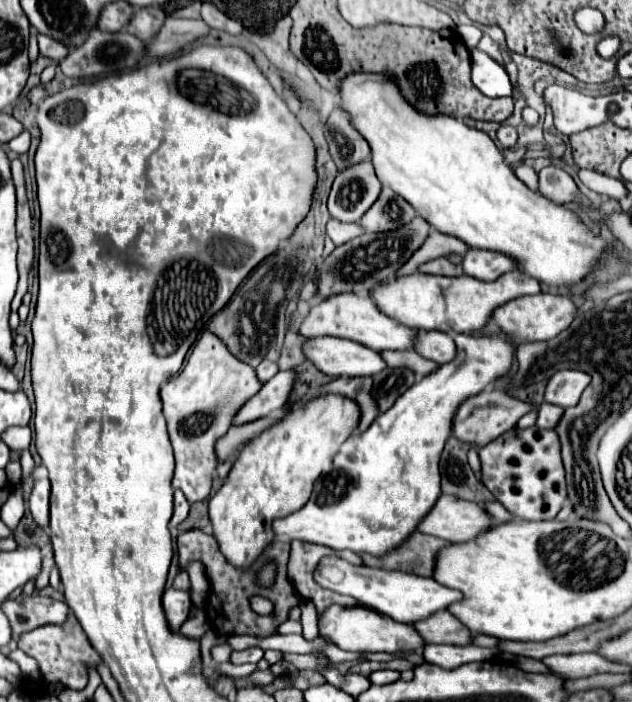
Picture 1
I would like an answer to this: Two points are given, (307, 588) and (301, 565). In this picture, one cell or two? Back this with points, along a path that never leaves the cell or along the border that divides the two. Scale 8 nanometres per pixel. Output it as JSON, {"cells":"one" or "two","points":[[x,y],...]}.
{"cells":"one","points":[[303,578]]}

